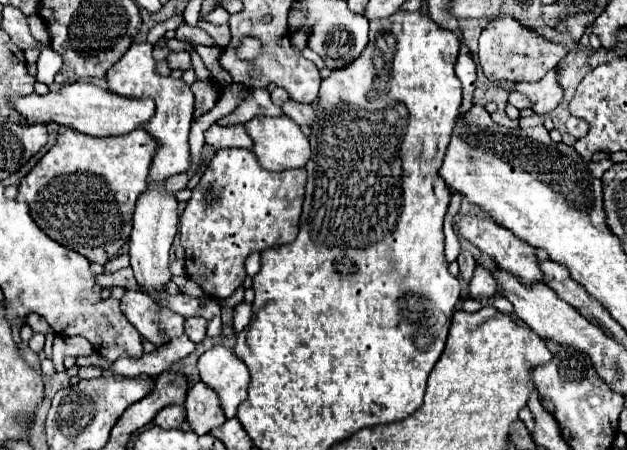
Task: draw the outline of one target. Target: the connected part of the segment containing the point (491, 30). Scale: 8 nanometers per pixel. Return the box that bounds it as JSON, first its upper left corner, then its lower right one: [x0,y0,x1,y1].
[478,16,566,82]

